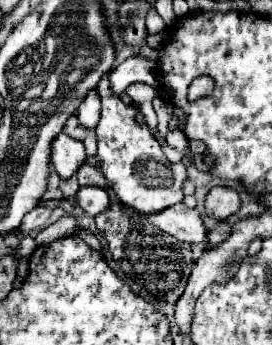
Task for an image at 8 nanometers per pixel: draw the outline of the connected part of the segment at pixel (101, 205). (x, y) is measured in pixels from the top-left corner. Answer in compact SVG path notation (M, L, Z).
M96 186L80 188L80 192L78 192L78 206L80 206L86 214L96 216L96 214L108 210L108 206L110 206L108 192L102 190L102 188L96 188Z

